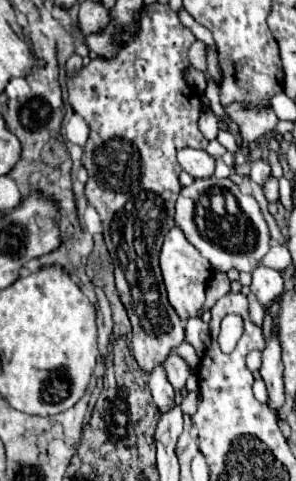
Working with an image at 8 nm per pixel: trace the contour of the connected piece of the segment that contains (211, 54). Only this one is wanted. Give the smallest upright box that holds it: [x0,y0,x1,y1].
[207,47,221,83]

